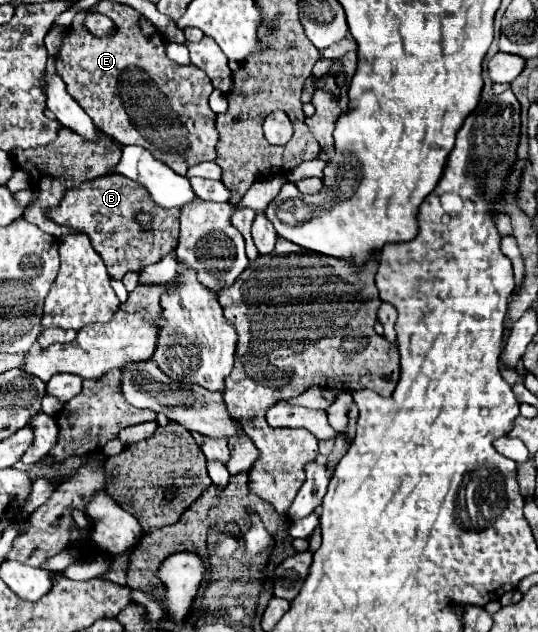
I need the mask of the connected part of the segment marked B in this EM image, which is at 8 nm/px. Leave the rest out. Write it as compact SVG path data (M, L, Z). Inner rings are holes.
M120 174L86 180L82 186L68 190L64 200L54 210L50 210L48 216L52 216L52 220L58 224L66 224L74 230L86 232L90 242L94 242L94 250L104 258L108 274L116 280L122 280L122 276L130 270L140 272L144 266L156 264L164 254L172 252L178 242L180 210L162 212L162 208L154 206L144 186ZM140 212L152 214L150 218L160 218L160 228L142 230L140 222L136 222L136 216Z

